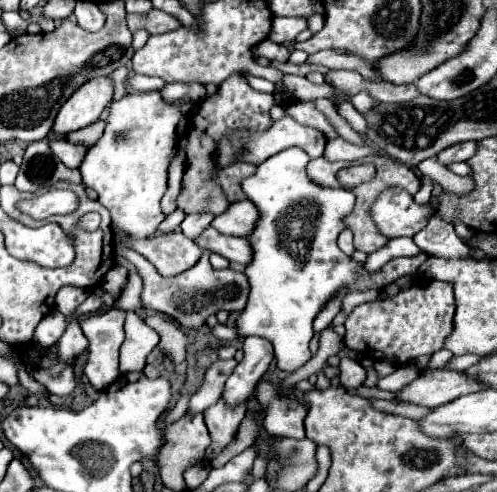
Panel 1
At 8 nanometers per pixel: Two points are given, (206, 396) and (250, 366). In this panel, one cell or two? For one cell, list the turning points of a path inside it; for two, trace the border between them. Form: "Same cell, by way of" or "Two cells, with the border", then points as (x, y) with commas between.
Two cells, with the border (221, 397), (224, 391), (226, 380), (230, 377), (230, 374), (234, 371), (234, 368), (239, 363)

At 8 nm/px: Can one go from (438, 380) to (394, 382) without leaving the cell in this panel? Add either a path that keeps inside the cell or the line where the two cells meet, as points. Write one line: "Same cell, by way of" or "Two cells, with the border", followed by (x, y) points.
Two cells, with the border (397, 393), (404, 386), (418, 378), (422, 372)

